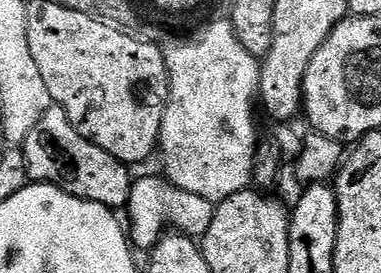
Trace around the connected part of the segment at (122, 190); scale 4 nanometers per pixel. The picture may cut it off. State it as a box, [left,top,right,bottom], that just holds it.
[22,123,133,211]

